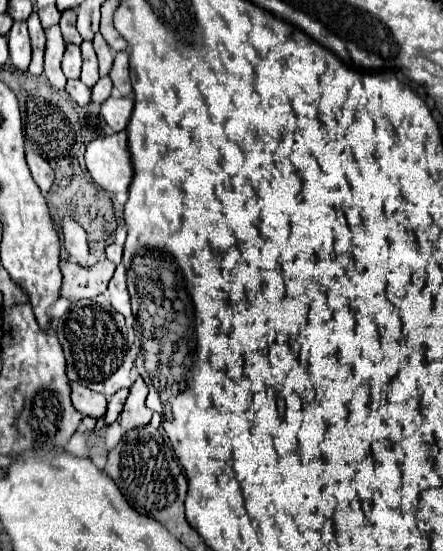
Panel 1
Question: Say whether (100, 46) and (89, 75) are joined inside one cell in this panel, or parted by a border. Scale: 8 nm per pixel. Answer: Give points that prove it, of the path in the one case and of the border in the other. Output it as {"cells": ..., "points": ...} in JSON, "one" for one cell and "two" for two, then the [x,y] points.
{"cells":"two","points":[[92,41],[99,62],[99,77]]}

